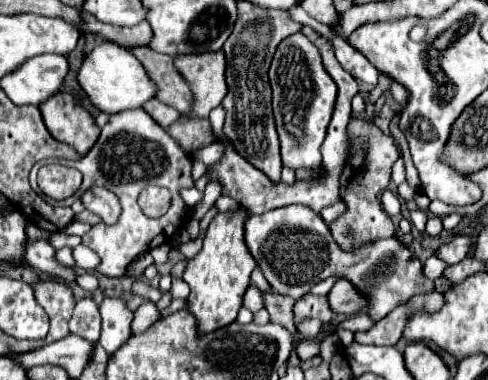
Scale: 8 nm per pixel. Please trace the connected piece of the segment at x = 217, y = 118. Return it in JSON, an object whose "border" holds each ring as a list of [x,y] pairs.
{"border":[[[219,105],[219,107],[215,107],[215,109],[211,111],[211,115],[209,115],[209,121],[211,121],[211,125],[213,125],[213,133],[215,133],[215,139],[217,139],[217,141],[223,139],[223,119],[225,119],[225,111],[223,111],[221,105]]]}

